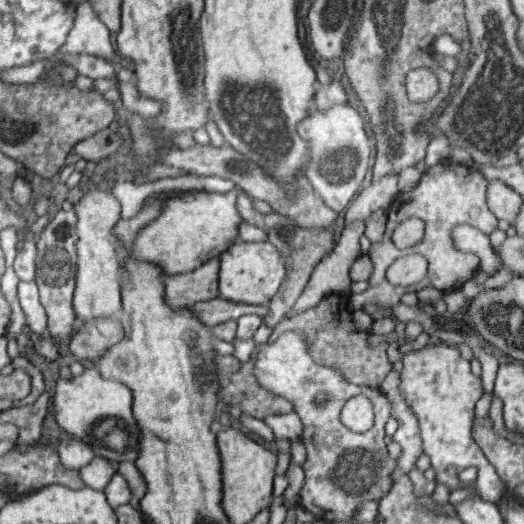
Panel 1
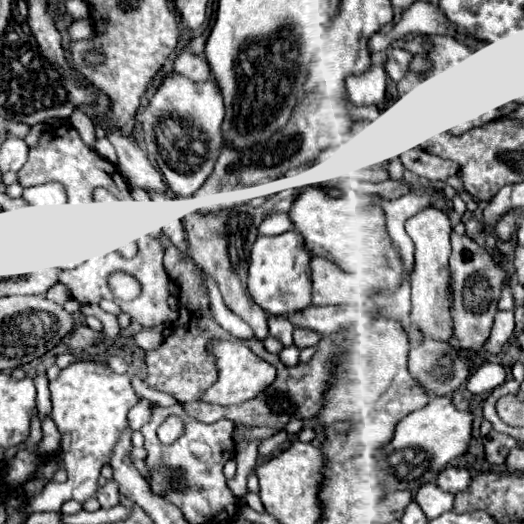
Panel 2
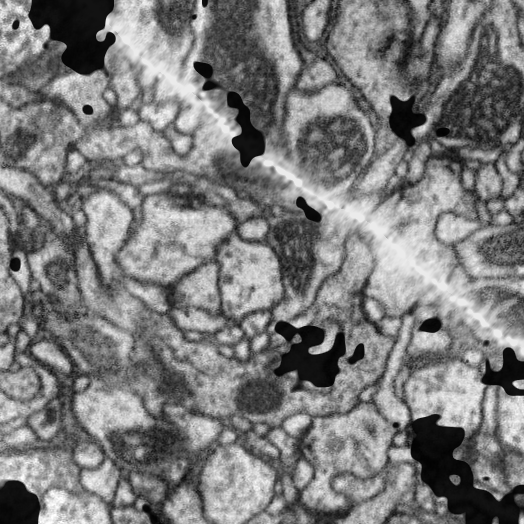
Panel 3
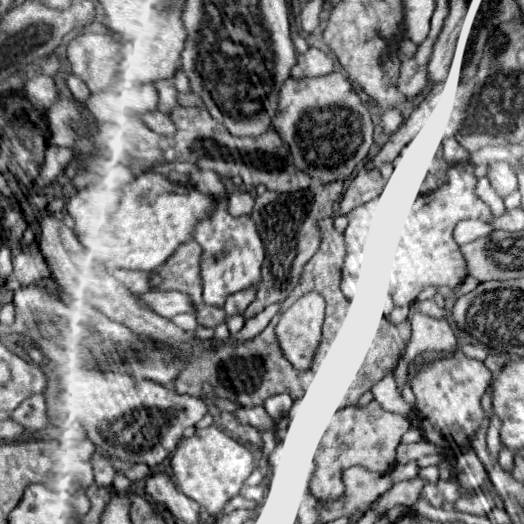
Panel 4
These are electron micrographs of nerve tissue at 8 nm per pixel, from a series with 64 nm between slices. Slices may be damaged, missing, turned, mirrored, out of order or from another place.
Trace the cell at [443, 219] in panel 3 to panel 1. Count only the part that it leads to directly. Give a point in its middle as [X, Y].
[466, 238]

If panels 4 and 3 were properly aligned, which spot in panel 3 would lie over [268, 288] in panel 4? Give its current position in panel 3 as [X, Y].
[287, 308]

